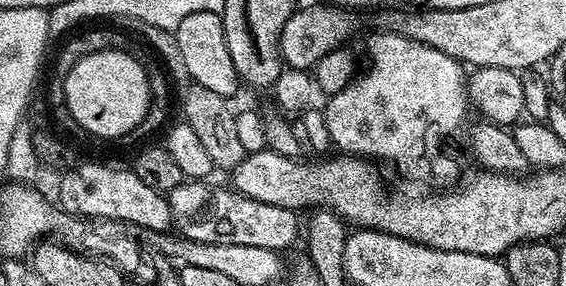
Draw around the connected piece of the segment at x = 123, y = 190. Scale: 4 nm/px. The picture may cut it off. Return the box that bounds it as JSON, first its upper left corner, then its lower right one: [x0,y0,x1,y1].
[58,162,172,232]

